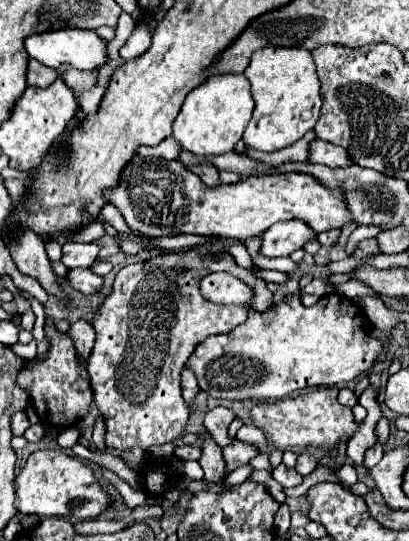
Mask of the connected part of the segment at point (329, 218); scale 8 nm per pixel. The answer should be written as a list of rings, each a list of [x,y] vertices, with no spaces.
[[[136,155],[120,175],[120,185],[116,189],[108,189],[108,201],[120,209],[126,223],[148,237],[162,237],[162,235],[180,235],[180,233],[196,233],[196,235],[210,235],[210,237],[234,237],[234,239],[248,239],[254,235],[262,235],[268,227],[278,221],[300,219],[312,231],[328,231],[328,229],[342,229],[344,225],[352,223],[352,215],[346,207],[344,189],[330,189],[320,185],[316,177],[308,173],[272,173],[272,175],[250,175],[238,181],[236,185],[218,185],[216,189],[208,189],[194,173],[184,169],[178,161],[166,161],[156,157],[140,157]]]

